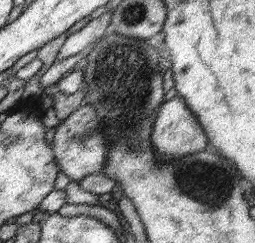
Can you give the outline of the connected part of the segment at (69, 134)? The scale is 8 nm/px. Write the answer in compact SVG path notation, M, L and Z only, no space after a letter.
M83 102L55 129L52 147L55 151L55 160L59 163L59 172L63 172L73 182L83 180L97 172L105 172L106 156L109 154L106 147L106 133L102 132L102 121L98 120L97 112L90 104Z

